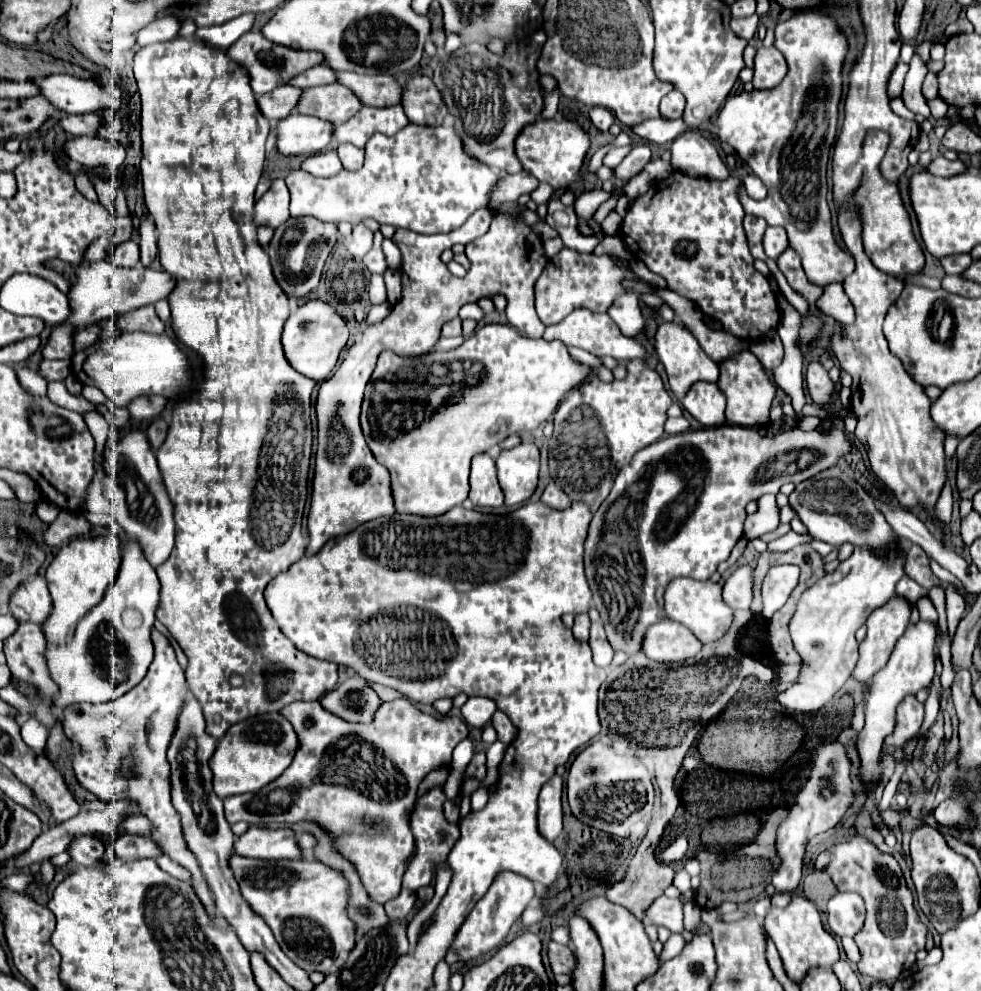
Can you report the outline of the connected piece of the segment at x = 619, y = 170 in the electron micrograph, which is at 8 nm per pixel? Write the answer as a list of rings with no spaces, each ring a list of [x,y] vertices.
[[[637,144],[633,146],[633,150],[629,152],[629,156],[625,156],[625,160],[613,170],[617,180],[629,180],[635,174],[639,174],[643,170],[643,166],[651,160],[651,148],[647,144]]]

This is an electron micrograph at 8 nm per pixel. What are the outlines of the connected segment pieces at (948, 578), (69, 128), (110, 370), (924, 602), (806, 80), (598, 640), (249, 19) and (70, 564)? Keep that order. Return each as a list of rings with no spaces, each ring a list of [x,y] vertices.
[[[932,560],[930,562],[930,568],[932,572],[940,578],[944,583],[946,584],[953,584],[957,590],[962,590],[963,585],[961,584],[961,581],[955,578],[949,571],[942,568],[936,561]]]
[[[67,114],[57,120],[67,136],[97,136],[101,118],[97,114]]]
[[[123,332],[115,338],[101,338],[73,356],[71,370],[81,384],[101,388],[115,406],[127,406],[133,398],[145,394],[177,396],[189,384],[189,360],[167,334]]]
[[[919,598],[916,606],[919,608],[921,620],[929,620],[929,622],[933,622],[933,624],[937,626],[937,610],[935,610],[935,606],[931,604],[929,598]]]
[[[805,10],[777,24],[775,46],[789,64],[783,82],[771,90],[741,92],[727,98],[717,118],[701,128],[713,132],[721,142],[731,144],[767,186],[767,198],[755,202],[747,196],[744,185],[740,185],[739,200],[745,214],[761,216],[769,226],[785,228],[789,246],[801,256],[809,282],[825,288],[843,282],[855,268],[853,256],[843,252],[833,238],[827,206],[827,162],[837,130],[847,36],[835,18],[817,10]]]
[[[591,624],[591,636],[589,636],[589,646],[593,650],[593,662],[601,668],[607,668],[613,660],[613,646],[609,644],[603,624]]]
[[[245,14],[239,16],[237,20],[229,20],[219,26],[209,26],[209,28],[197,28],[195,38],[209,44],[211,48],[217,50],[227,50],[237,38],[241,38],[245,32],[251,30],[255,20],[255,14]]]
[[[117,534],[103,538],[77,538],[59,550],[59,554],[47,568],[47,582],[53,598],[53,610],[47,616],[45,624],[41,624],[47,644],[65,644],[65,640],[73,636],[75,624],[85,618],[85,612],[89,612],[89,608],[97,606],[103,600],[109,584],[119,572],[119,564],[121,546]]]

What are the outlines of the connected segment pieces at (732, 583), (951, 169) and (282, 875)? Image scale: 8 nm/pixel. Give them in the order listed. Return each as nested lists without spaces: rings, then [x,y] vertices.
[[[739,566],[723,584],[725,604],[733,610],[745,610],[751,604],[751,568]]]
[[[943,156],[931,160],[931,164],[925,168],[927,172],[935,174],[935,176],[943,176],[943,178],[951,178],[955,174],[965,172],[965,164],[961,160],[947,160]]]
[[[235,856],[229,858],[229,866],[235,872],[235,880],[239,884],[243,900],[257,912],[265,924],[271,928],[275,940],[281,950],[303,970],[307,972],[323,972],[327,974],[333,960],[341,950],[351,950],[355,946],[355,926],[347,918],[347,900],[349,900],[349,884],[347,880],[335,872],[333,868],[321,864],[319,860],[255,860]]]

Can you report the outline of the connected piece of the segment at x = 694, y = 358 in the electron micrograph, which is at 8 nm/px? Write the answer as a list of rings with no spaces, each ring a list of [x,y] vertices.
[[[677,320],[675,322],[663,322],[663,326],[657,328],[655,352],[661,360],[661,364],[665,366],[665,372],[667,372],[667,378],[669,378],[669,388],[673,390],[677,400],[681,400],[681,396],[685,396],[685,392],[689,392],[689,388],[695,382],[717,382],[717,378],[719,378],[717,362],[711,360],[701,350],[701,346],[693,338],[693,334],[689,330],[685,330],[685,326]]]

